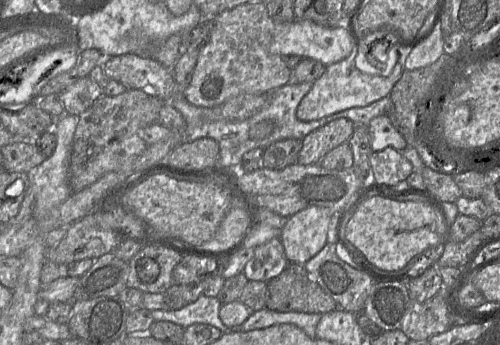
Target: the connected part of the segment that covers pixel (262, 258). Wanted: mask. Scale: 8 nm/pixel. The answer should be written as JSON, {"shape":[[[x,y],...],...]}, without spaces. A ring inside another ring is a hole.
{"shape":[[[279,237],[255,247],[253,257],[246,263],[243,273],[248,280],[268,282],[278,276],[289,264]]]}

